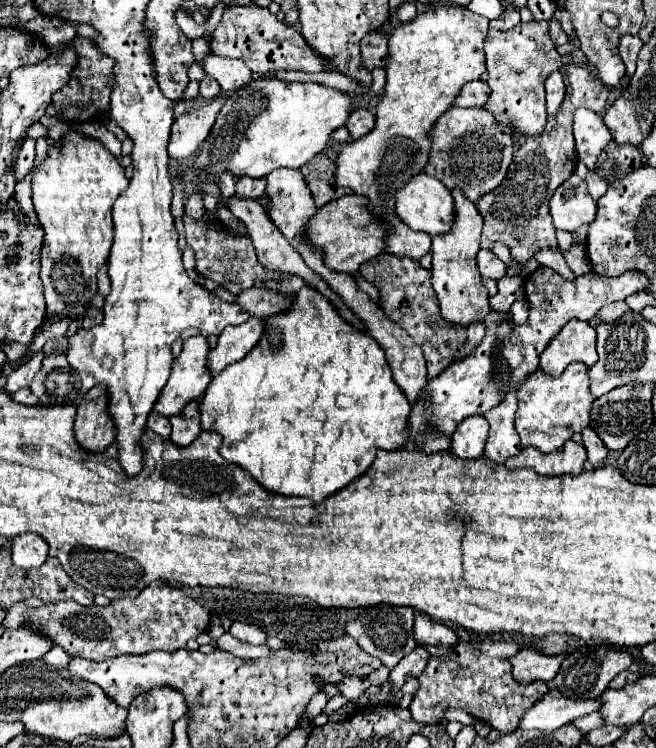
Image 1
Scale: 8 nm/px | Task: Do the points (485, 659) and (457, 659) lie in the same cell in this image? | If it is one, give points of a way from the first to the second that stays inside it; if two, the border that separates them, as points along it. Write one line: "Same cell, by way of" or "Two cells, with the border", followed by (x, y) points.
Same cell, by way of (475, 664)

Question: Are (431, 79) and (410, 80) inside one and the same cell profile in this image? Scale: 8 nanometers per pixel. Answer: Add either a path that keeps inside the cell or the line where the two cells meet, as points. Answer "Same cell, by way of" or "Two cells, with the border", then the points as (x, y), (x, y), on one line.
Same cell, by way of (427, 81)

